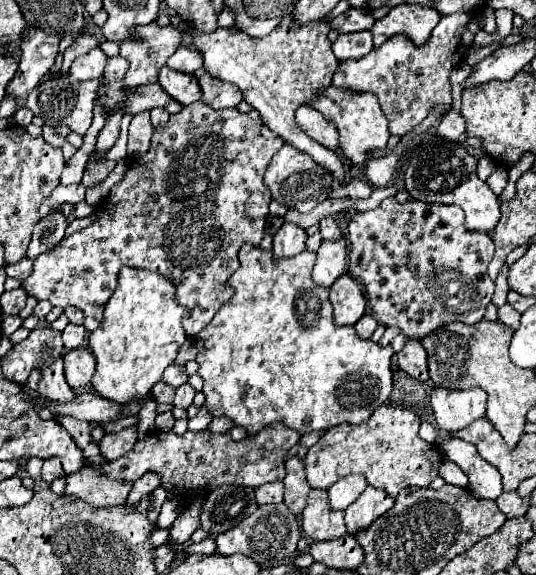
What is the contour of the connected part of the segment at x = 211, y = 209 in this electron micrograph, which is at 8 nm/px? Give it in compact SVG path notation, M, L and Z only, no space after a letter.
M203 102L185 106L165 126L155 128L147 154L129 160L121 182L99 204L101 212L95 222L63 238L53 252L35 258L33 272L23 282L23 288L37 296L37 300L49 300L53 306L75 306L83 310L83 326L93 332L101 324L105 302L117 286L121 266L147 268L175 284L175 300L191 312L187 318L187 336L201 332L215 312L233 298L233 288L227 280L239 268L239 248L247 242L259 246L265 236L271 194L263 184L263 174L285 140L279 136L265 138L259 130L261 118L257 110L247 114L239 110L213 110Z

